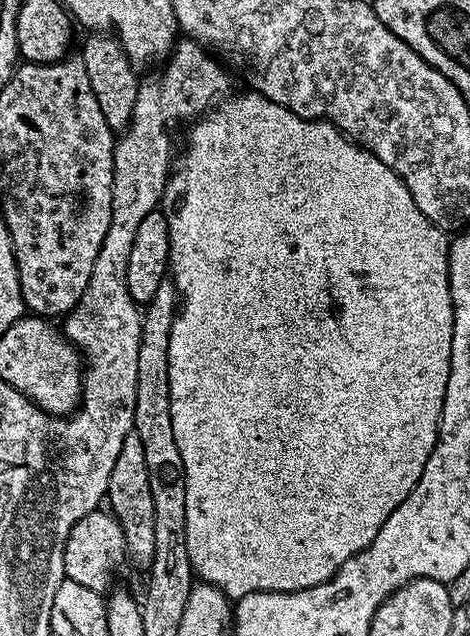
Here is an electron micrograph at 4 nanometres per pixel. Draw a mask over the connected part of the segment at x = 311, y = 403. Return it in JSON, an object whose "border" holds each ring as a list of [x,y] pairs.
{"border":[[[249,93],[242,94],[239,98],[227,97],[226,106],[219,105],[211,109],[189,127],[190,143],[186,146],[186,155],[183,158],[181,155],[176,169],[171,173],[164,195],[164,210],[170,237],[169,273],[178,288],[180,299],[180,309],[174,317],[172,340],[168,350],[168,378],[172,388],[172,432],[176,435],[176,448],[180,448],[180,456],[184,459],[184,476],[188,484],[184,496],[188,556],[195,575],[201,581],[220,588],[231,600],[237,600],[252,593],[296,592],[324,584],[350,558],[357,556],[361,550],[372,544],[372,540],[376,540],[376,532],[380,532],[384,520],[388,520],[388,516],[392,516],[392,512],[396,512],[396,508],[413,492],[414,485],[424,472],[424,464],[428,464],[428,456],[432,456],[434,451],[434,445],[438,439],[438,423],[442,421],[442,405],[448,388],[454,331],[454,305],[450,295],[450,242],[447,231],[439,226],[433,226],[424,216],[424,212],[416,208],[416,200],[412,200],[412,192],[408,192],[402,177],[392,172],[388,164],[384,164],[367,150],[363,150],[357,142],[350,141],[331,122],[301,118],[288,112],[288,108],[268,100],[263,94]]]}

